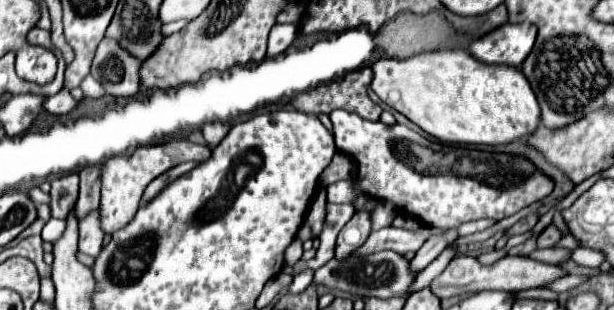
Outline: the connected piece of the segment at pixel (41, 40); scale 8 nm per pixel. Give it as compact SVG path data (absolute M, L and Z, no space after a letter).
M33 27L27 35L27 41L32 45L39 45L55 51L57 47L51 43L51 33L45 31L45 29L39 29L39 27Z

